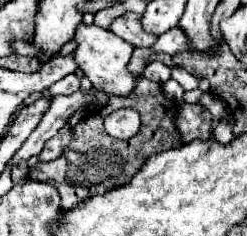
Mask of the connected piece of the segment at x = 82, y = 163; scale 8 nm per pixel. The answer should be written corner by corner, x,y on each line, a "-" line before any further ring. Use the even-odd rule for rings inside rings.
139,77
139,83
133,89
133,95
129,95
127,99
109,97
109,103
105,107
101,107
97,113
81,119
73,127
73,139
65,147
63,155
49,163
43,163
43,161
35,163
29,171
29,177
35,181
53,185
59,191
61,209
67,211
69,207
81,203
83,199
89,199
97,193
111,191
113,187
121,187
121,185
129,183
131,177
139,171
139,167
145,163
145,159
149,155
161,153
167,149
175,149
179,145
181,145
181,141
177,139
177,127
175,127
175,103
163,95
159,83
-
123,107
135,109
141,117
139,133
135,137
131,137
129,141
119,141
119,139
109,137
103,127
105,117

